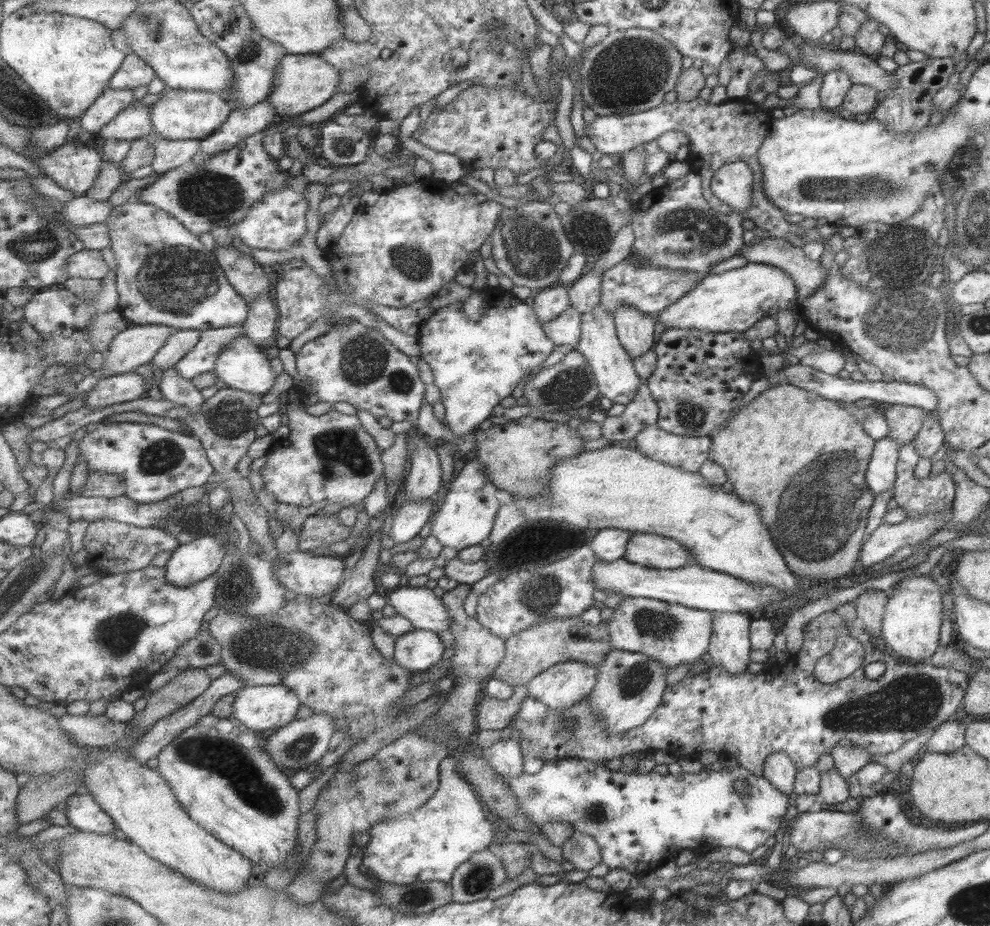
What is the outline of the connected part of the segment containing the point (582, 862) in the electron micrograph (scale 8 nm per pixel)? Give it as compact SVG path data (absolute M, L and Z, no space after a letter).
M577 832L564 846L564 857L569 859L577 869L590 871L603 862L599 843L592 835Z

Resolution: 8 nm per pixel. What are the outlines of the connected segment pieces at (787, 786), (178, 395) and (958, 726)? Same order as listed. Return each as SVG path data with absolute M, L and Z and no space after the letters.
M785 753L768 756L767 762L763 766L763 777L786 796L790 796L794 792L797 772L798 768L795 763Z
M178 365L164 371L163 380L160 382L161 392L165 398L172 402L178 402L182 406L188 406L192 412L202 412L204 404L208 402L196 383L184 378L178 372Z
M944 722L926 744L928 753L949 754L966 745L967 724L962 722Z

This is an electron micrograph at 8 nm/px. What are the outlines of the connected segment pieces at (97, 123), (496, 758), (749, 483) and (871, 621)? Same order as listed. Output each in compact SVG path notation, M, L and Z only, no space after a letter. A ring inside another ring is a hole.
M108 89L81 118L82 127L91 134L100 134L135 101L133 89Z
M516 739L500 740L488 746L486 761L502 775L520 776L526 773L523 744Z
M784 380L760 393L730 419L711 435L708 459L726 471L727 481L734 485L733 492L740 500L754 502L758 506L760 516L792 574L810 584L828 582L828 579L850 574L856 567L865 534L868 534L868 530L865 530L868 512L876 498L876 494L869 490L865 477L876 440L864 431L863 423L848 412L840 401L822 398L816 392L792 386Z
M869 588L854 600L858 624L872 636L882 634L883 616L888 597L882 590Z

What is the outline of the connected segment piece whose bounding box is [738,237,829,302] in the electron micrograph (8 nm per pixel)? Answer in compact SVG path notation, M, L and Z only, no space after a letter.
M766 238L754 246L746 244L739 251L740 255L750 263L780 268L794 282L799 302L818 291L829 276L829 270L825 270L819 260L806 257L801 248L784 238Z

